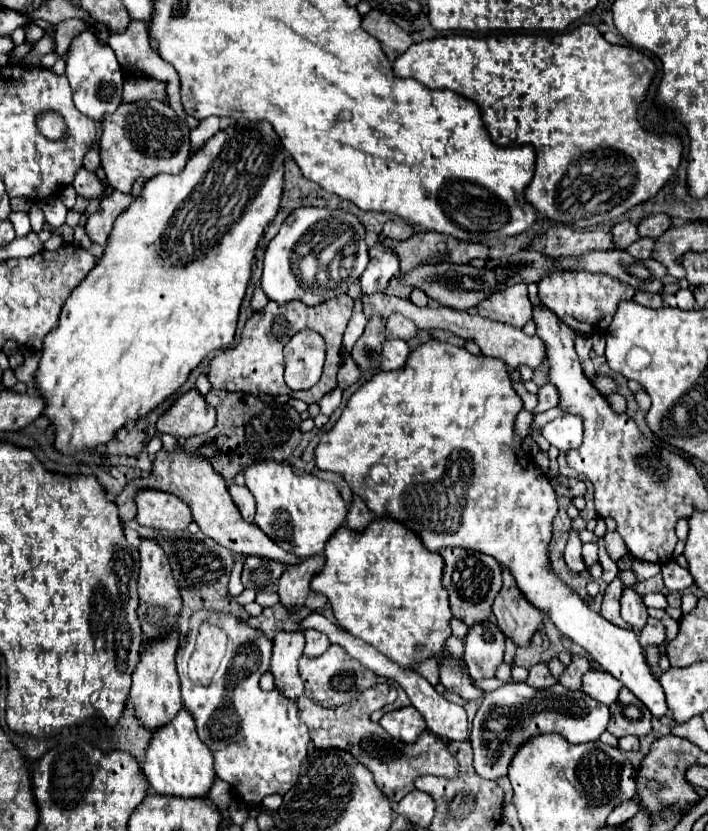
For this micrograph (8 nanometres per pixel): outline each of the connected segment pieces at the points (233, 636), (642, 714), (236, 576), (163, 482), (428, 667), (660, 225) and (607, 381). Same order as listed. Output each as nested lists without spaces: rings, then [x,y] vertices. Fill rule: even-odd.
[[[216,613],[216,625],[228,635],[228,649],[212,683],[204,687],[192,683],[186,671],[188,653],[200,625],[196,621],[198,617],[192,619],[188,641],[176,655],[176,669],[182,683],[184,709],[192,713],[198,737],[214,755],[216,775],[230,783],[246,805],[260,805],[262,799],[272,793],[284,795],[296,783],[300,765],[308,753],[310,733],[298,717],[296,701],[286,699],[276,689],[262,691],[258,687],[262,673],[270,669],[272,641],[266,639],[262,631],[248,627],[244,621]]]
[[[620,689],[618,701],[610,707],[610,723],[608,731],[616,737],[624,735],[648,735],[650,733],[650,719],[652,713],[648,713],[648,707],[630,691],[630,689]]]
[[[236,561],[230,573],[228,584],[229,594],[232,596],[238,596],[244,590],[244,586],[242,585],[241,582],[241,572],[242,572],[242,561]]]
[[[178,447],[174,453],[166,453],[164,449],[160,449],[156,455],[152,473],[146,479],[132,479],[126,485],[126,489],[118,495],[116,505],[118,505],[118,517],[122,523],[136,517],[136,505],[134,505],[136,489],[160,489],[160,491],[180,497],[192,509],[192,517],[198,523],[198,527],[202,529],[202,533],[234,553],[256,555],[256,557],[278,561],[282,565],[292,565],[292,563],[296,565],[300,561],[300,557],[290,555],[284,549],[280,549],[276,543],[272,543],[272,539],[264,531],[260,531],[256,525],[246,523],[240,517],[240,511],[236,509],[236,505],[228,493],[226,481],[212,469],[212,465],[206,459],[192,457],[182,447]]]
[[[434,659],[424,661],[416,671],[418,671],[422,677],[426,677],[432,685],[436,685],[436,683],[438,683],[438,663],[436,663]]]
[[[650,215],[638,223],[638,235],[658,239],[664,231],[668,231],[668,227],[670,227],[668,215]]]
[[[598,375],[598,377],[596,377],[594,387],[596,387],[602,395],[610,395],[610,393],[616,391],[616,383],[614,383],[610,377],[604,377],[604,375]]]

